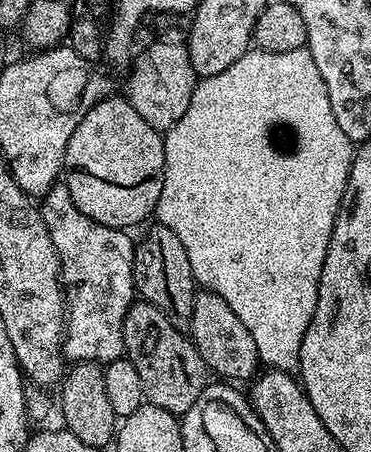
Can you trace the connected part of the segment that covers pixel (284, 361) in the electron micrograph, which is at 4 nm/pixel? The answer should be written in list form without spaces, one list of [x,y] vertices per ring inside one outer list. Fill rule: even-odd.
[[[257,47],[251,48],[249,53],[245,53],[240,59],[236,59],[236,63],[232,63],[232,67],[228,67],[228,71],[220,71],[220,75],[201,78],[192,91],[192,99],[188,103],[188,111],[184,111],[184,115],[180,115],[180,119],[171,129],[165,130],[164,183],[160,187],[160,199],[156,210],[157,224],[168,227],[168,231],[172,231],[172,235],[176,235],[176,239],[180,239],[180,243],[184,243],[184,251],[188,251],[188,263],[192,263],[192,275],[195,282],[205,292],[220,295],[220,299],[224,299],[224,303],[228,303],[228,307],[232,307],[232,311],[236,311],[236,316],[240,318],[240,323],[244,323],[244,327],[248,327],[248,331],[256,343],[258,360],[266,369],[279,369],[281,373],[293,374],[300,363],[300,343],[304,343],[304,331],[308,331],[308,323],[312,323],[312,315],[316,311],[316,299],[318,298],[318,288],[320,287],[320,271],[324,267],[324,255],[328,251],[328,243],[332,239],[334,221],[338,218],[338,209],[342,206],[342,196],[348,183],[350,165],[354,161],[355,148],[355,142],[350,141],[348,135],[344,135],[340,123],[336,123],[336,115],[332,115],[332,102],[328,99],[328,87],[324,87],[324,79],[320,79],[320,70],[316,68],[316,59],[312,59],[312,55],[307,48],[297,49],[296,51],[276,51],[275,53],[264,51]]]

